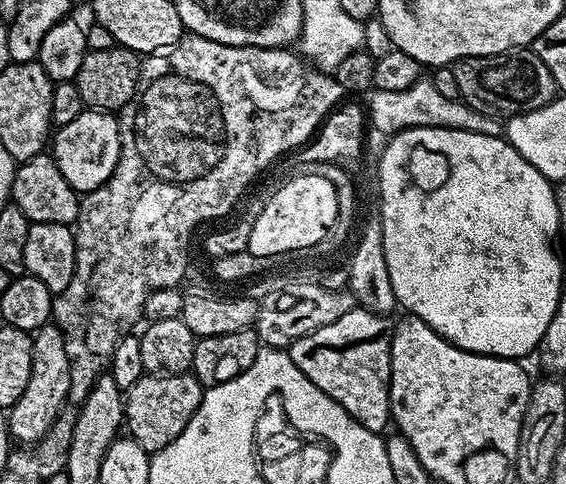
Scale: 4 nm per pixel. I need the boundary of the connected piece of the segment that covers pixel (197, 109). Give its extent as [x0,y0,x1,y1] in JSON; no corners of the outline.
[53,34,344,405]

